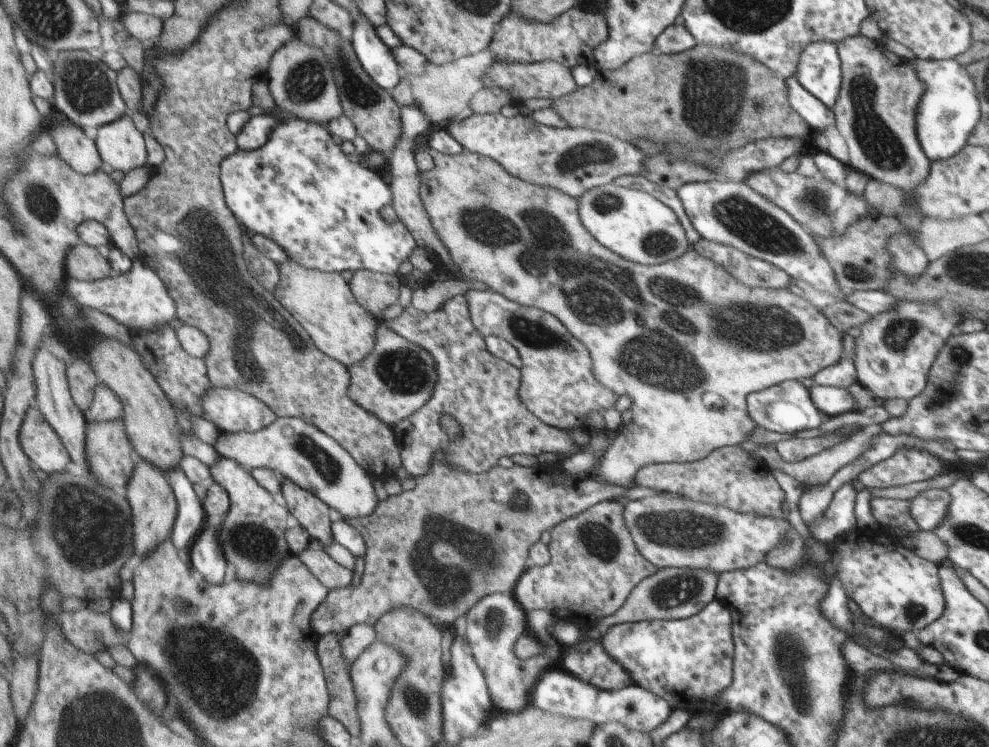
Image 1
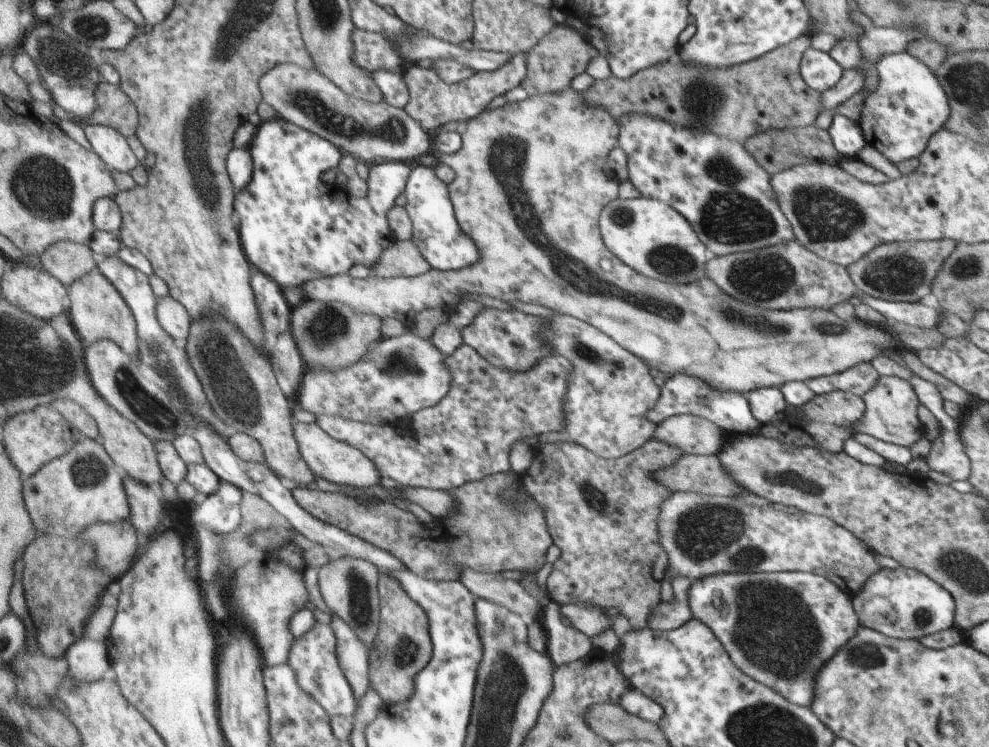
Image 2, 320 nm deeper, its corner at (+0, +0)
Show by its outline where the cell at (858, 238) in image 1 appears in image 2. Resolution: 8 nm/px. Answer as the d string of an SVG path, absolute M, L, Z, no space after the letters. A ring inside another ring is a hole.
M947 239L883 243L850 265L848 275L858 292L868 297L894 303L919 303L930 293L932 280L955 245L954 240Z

